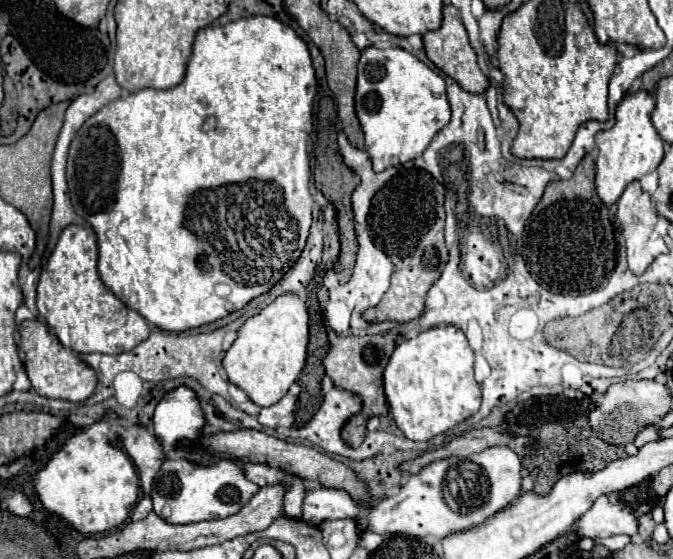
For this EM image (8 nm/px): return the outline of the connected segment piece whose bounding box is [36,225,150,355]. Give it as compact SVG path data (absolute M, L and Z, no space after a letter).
M68 225L62 231L40 275L36 295L38 312L66 349L72 349L80 355L126 353L134 349L138 343L142 343L148 337L150 329L140 313L126 309L104 287L104 283L98 277L96 261L98 261L98 245L94 231L90 227Z

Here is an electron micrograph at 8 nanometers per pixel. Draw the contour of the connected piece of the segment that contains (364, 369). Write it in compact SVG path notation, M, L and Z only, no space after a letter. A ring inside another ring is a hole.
M328 333L330 339L330 349L328 355L324 357L324 369L326 375L332 379L332 383L340 389L352 391L356 395L360 395L362 399L362 417L374 417L374 415L388 415L388 403L386 403L386 395L384 395L384 385L382 385L382 373L384 367L396 347L396 333L386 333L386 335L364 335L364 337L340 337L336 333Z

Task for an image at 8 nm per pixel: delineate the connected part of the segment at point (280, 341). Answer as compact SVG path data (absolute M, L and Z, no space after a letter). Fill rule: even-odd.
M288 293L278 297L258 315L250 317L238 331L236 341L226 351L222 367L228 373L230 383L240 387L250 401L260 407L270 407L278 403L290 385L298 379L306 363L306 345L308 345L308 311L306 303Z

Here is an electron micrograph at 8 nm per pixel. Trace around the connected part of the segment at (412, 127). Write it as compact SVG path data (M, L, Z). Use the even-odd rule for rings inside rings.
M368 47L358 63L356 115L366 135L366 151L374 171L420 157L432 137L450 121L446 83L420 59L400 47Z

